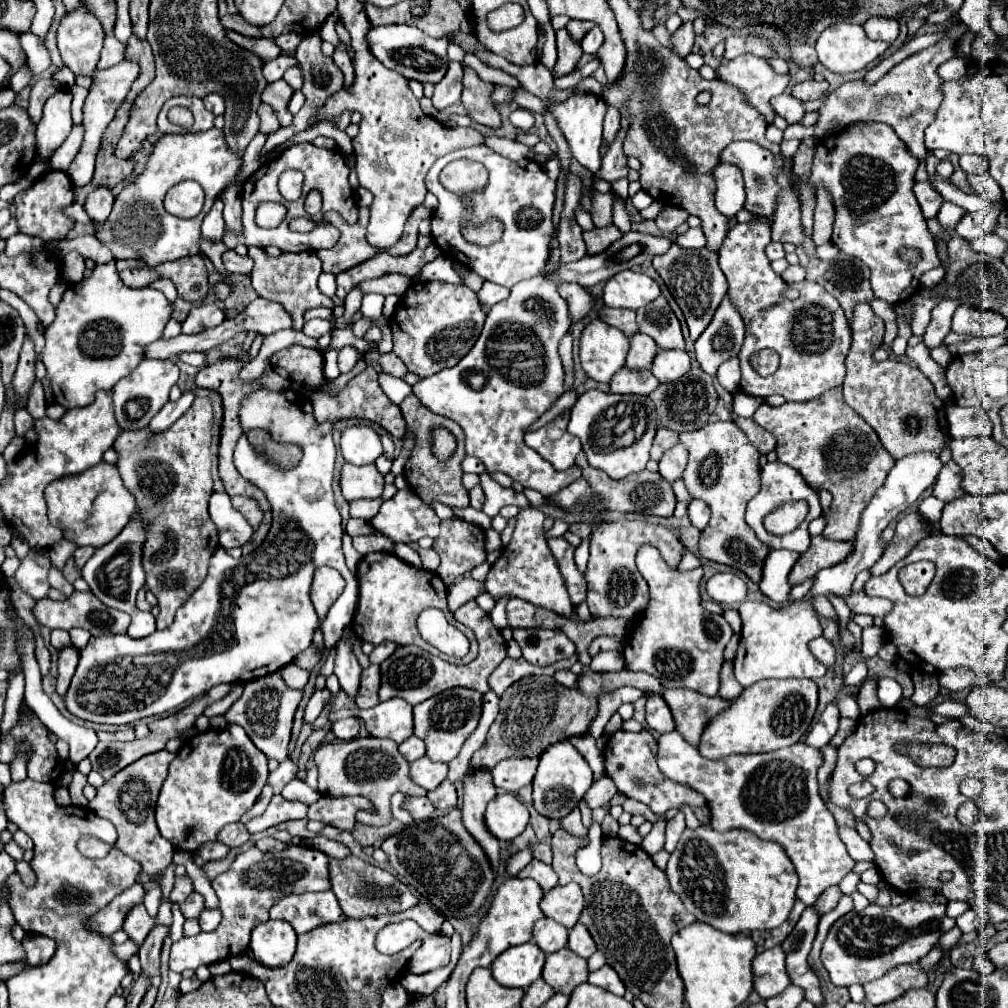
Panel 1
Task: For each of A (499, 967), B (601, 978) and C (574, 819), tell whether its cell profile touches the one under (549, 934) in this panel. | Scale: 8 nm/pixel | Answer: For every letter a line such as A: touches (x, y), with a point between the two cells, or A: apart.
A: touches (539, 947)
B: apart
C: apart

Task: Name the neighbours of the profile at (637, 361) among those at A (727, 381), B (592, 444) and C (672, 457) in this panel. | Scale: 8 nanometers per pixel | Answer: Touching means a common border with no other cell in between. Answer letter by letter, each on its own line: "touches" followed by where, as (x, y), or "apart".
A: apart
B: apart
C: apart

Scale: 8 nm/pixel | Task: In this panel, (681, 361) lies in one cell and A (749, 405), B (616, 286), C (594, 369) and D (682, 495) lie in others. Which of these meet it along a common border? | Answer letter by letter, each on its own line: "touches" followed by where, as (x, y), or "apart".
A: apart
B: apart
C: apart
D: apart

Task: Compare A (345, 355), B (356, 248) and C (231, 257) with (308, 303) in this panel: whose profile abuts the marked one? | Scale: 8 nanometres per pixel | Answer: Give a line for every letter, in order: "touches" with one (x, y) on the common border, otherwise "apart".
A: apart
B: touches (320, 260)
C: touches (253, 264)

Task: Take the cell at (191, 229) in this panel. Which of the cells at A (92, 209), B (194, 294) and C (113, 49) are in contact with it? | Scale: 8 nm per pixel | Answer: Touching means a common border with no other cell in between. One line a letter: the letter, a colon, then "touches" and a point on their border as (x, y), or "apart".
A: touches (108, 215)
B: touches (174, 259)
C: apart

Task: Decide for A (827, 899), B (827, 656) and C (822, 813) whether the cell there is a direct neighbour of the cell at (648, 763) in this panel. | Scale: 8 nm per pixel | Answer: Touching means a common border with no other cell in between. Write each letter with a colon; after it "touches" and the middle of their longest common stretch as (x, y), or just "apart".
A: apart
B: apart
C: touches (674, 781)

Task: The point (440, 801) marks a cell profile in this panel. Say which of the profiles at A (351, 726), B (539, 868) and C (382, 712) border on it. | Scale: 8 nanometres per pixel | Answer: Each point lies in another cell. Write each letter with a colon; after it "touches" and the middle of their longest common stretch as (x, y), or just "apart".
A: apart
B: apart
C: apart

